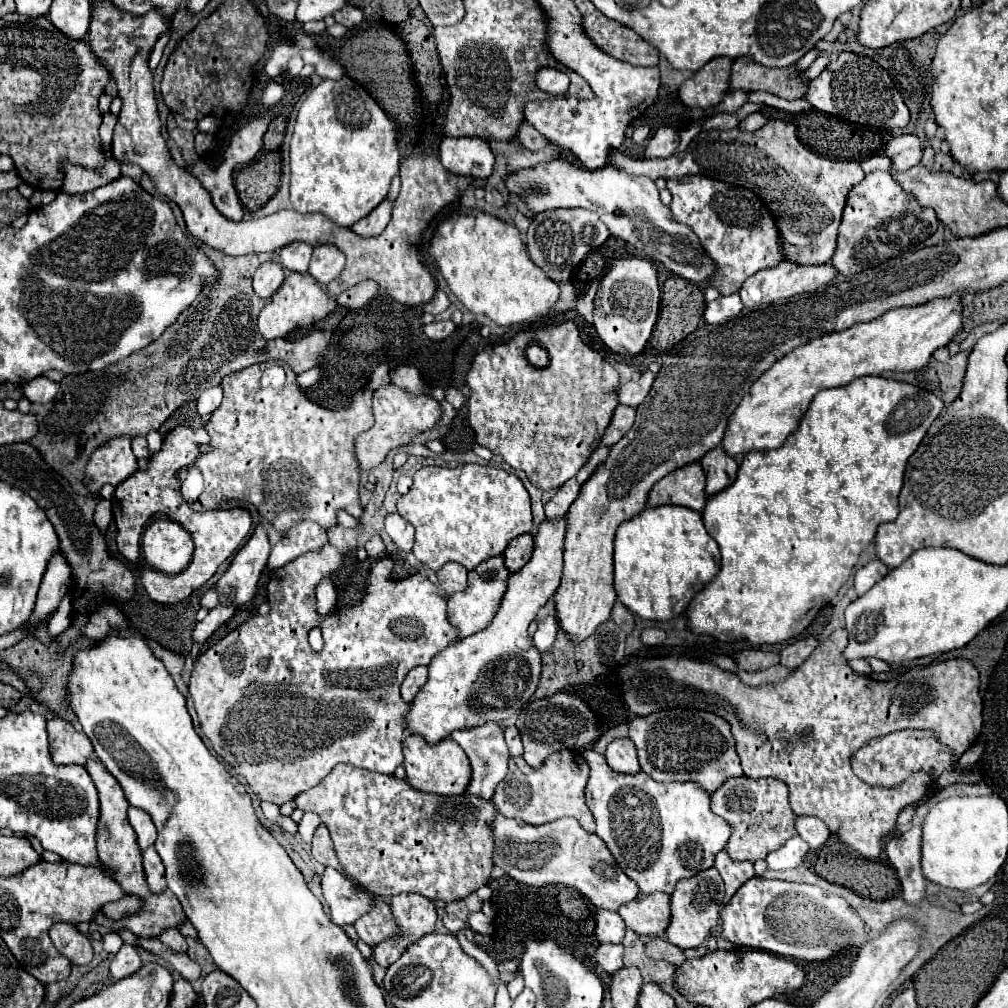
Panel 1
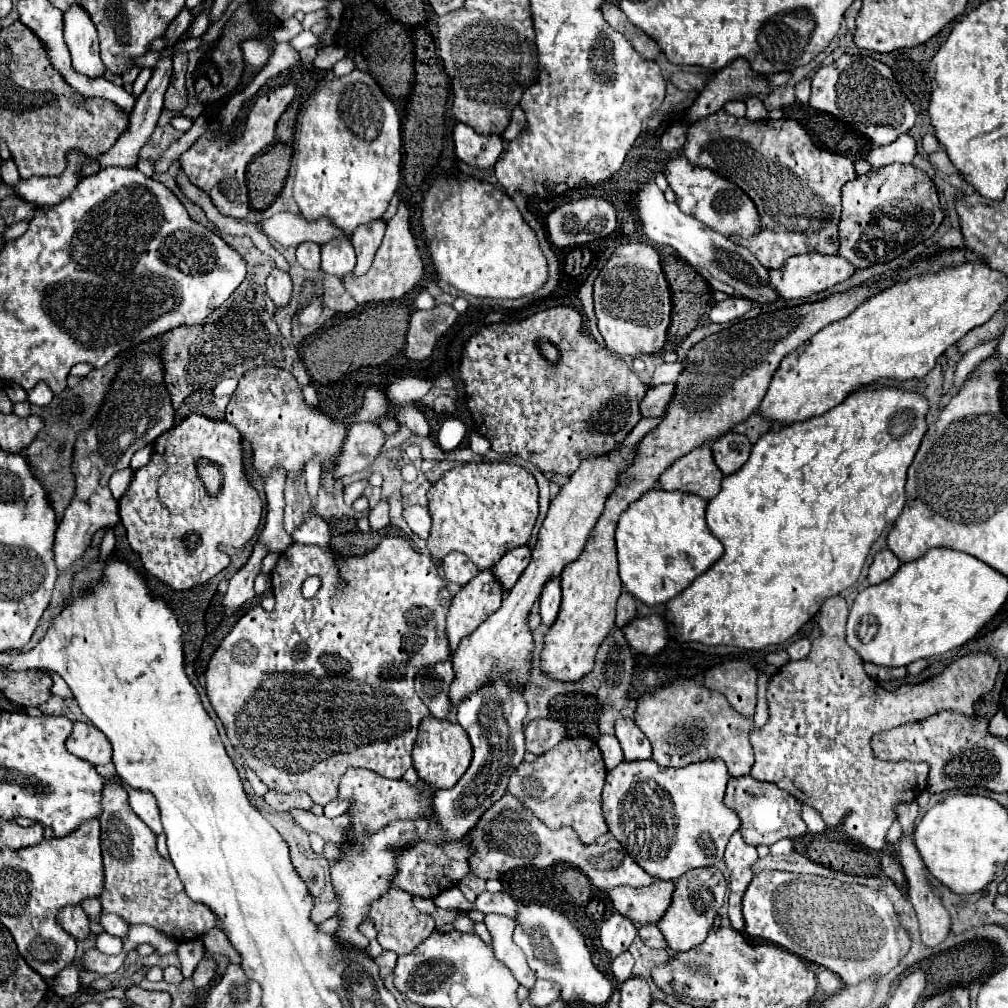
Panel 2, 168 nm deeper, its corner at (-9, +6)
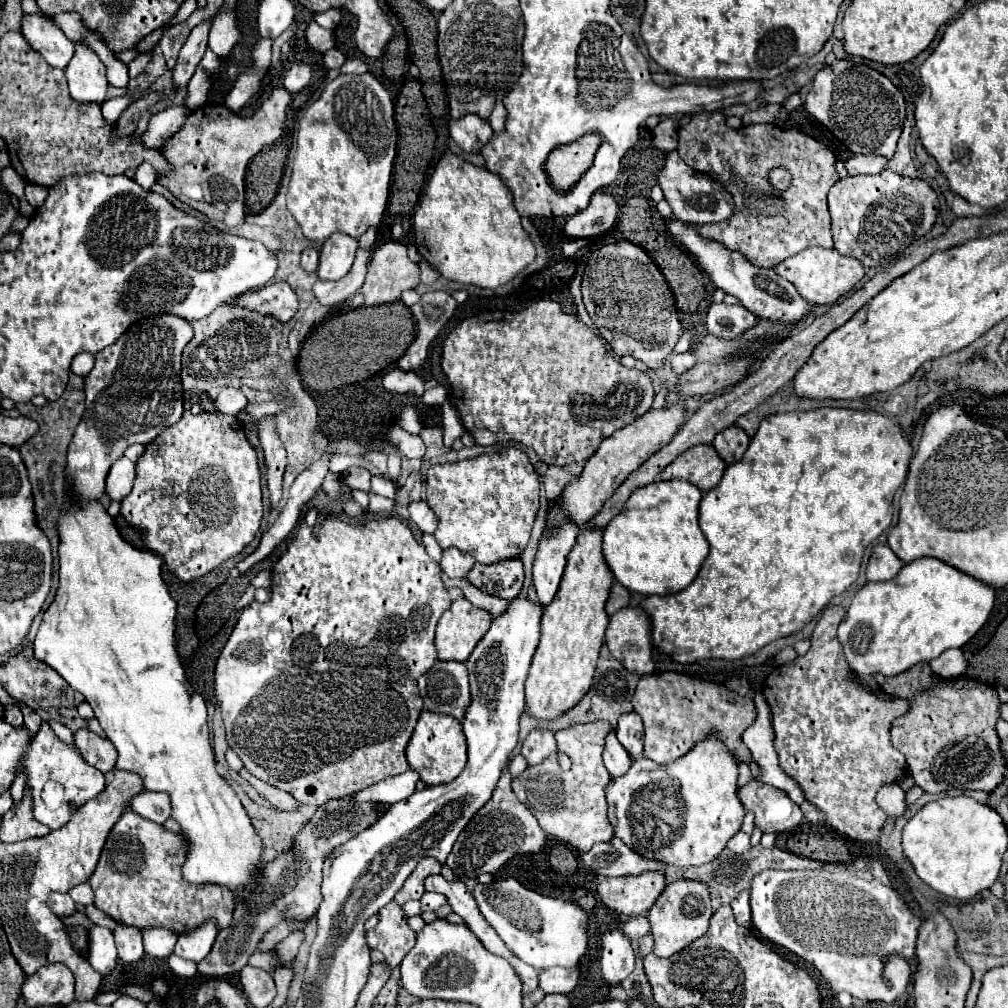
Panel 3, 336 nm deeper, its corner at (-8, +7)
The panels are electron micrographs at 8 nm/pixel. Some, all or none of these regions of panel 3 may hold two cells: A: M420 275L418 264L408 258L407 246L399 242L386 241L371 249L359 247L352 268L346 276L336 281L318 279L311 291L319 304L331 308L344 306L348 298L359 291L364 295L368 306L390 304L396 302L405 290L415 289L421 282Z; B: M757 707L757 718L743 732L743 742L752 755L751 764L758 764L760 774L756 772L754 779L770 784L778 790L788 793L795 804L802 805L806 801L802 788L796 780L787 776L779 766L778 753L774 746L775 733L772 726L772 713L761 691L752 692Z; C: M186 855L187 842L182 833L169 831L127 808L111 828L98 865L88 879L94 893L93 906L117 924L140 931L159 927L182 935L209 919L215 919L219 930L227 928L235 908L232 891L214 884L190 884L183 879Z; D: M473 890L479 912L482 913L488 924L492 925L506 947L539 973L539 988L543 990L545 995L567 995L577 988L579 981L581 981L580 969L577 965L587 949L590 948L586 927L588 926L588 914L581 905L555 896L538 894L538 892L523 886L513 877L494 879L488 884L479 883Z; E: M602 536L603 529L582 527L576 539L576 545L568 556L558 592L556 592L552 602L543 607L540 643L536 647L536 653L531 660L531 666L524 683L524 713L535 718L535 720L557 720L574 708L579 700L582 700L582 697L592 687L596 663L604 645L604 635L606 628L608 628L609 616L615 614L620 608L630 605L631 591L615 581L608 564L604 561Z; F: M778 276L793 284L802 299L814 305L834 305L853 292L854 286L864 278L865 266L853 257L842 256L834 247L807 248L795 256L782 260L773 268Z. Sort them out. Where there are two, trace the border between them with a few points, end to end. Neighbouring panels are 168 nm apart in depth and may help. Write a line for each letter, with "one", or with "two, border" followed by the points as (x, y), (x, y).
A: two, border (374, 248), (371, 260), (366, 267), (365, 277), (363, 284), (359, 288), (360, 290)
B: one
C: one
D: two, border (576, 966), (550, 966), (539, 973)
E: two, border (614, 580), (609, 587), (604, 604), (608, 616)
F: one

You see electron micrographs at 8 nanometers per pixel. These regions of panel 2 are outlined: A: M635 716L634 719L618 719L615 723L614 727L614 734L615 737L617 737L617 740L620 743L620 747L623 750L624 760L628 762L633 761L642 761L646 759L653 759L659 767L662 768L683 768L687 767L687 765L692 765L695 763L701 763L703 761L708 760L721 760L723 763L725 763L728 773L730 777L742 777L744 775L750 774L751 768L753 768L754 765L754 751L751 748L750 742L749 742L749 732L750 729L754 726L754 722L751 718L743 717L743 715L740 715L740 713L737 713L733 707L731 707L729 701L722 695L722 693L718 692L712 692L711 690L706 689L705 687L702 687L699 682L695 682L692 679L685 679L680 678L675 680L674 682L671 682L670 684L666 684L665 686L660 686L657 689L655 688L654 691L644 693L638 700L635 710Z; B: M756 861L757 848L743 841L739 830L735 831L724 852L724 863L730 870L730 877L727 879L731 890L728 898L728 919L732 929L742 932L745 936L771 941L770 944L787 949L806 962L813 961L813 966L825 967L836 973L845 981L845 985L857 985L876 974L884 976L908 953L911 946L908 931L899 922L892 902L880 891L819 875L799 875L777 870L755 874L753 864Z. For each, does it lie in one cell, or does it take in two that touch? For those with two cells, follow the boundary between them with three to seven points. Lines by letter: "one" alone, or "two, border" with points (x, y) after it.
A: two, border (634, 719), (634, 724), (650, 745), (652, 758)
B: two, border (756, 874), (748, 883), (741, 898), (741, 914), (744, 923), (743, 932)

